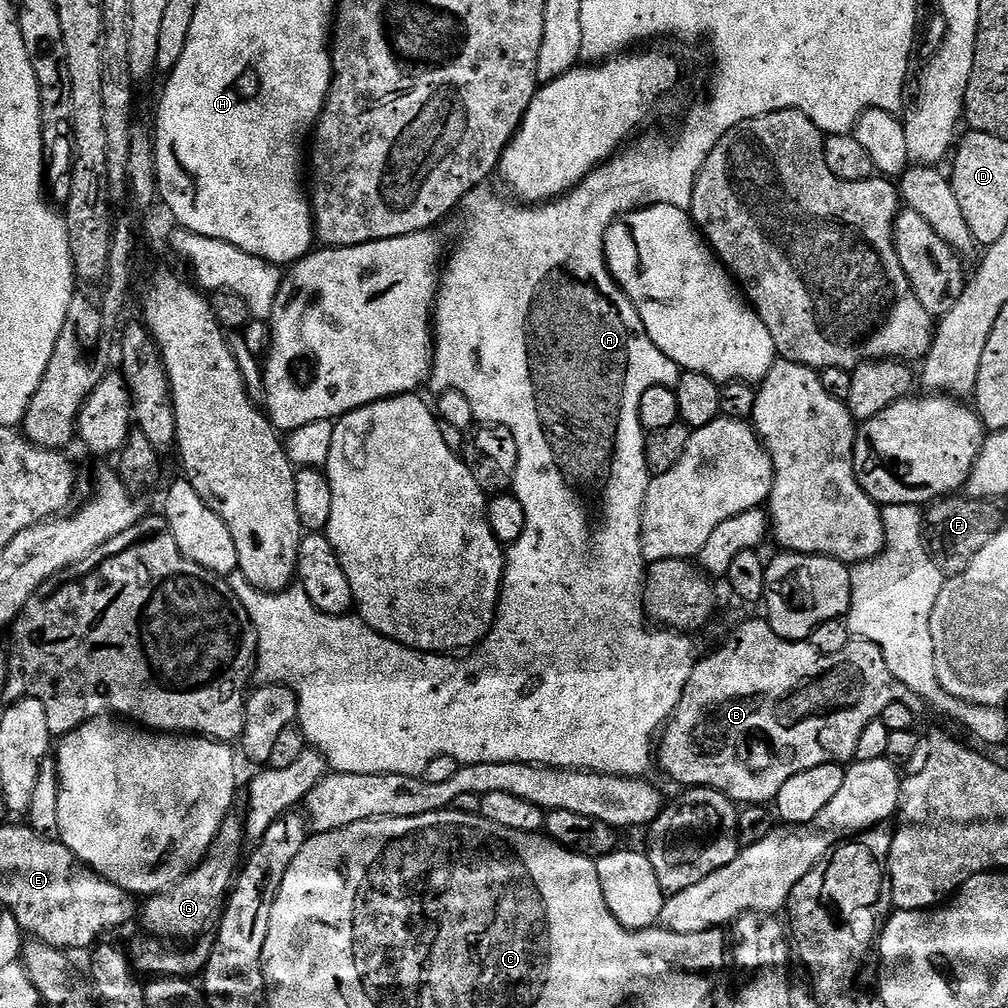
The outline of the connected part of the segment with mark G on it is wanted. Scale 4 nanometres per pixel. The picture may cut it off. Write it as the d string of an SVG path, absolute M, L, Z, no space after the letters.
M230 814L222 822L210 850L202 858L202 862L197 868L191 868L188 874L178 882L174 882L166 890L157 892L155 896L149 896L143 901L142 907L138 912L139 923L144 923L144 928L149 937L159 938L165 942L180 942L176 940L195 941L203 937L208 927L215 925L219 921L228 897L234 887L234 881L242 867L242 861L246 856L246 837L244 835L244 825L241 817Z

